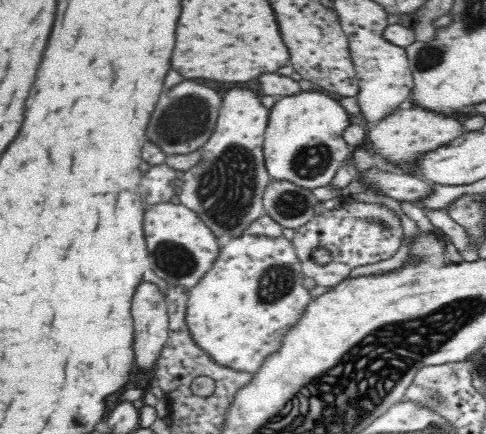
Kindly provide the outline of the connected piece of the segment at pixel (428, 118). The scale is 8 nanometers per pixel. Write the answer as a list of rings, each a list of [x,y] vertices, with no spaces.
[[[405,105],[396,109],[391,116],[381,120],[375,128],[369,132],[369,142],[373,144],[376,159],[387,162],[389,165],[402,170],[405,174],[420,176],[418,170],[418,160],[421,155],[433,149],[439,148],[444,144],[450,143],[464,134],[462,126],[463,117],[442,116],[435,111],[419,107],[419,105]]]

